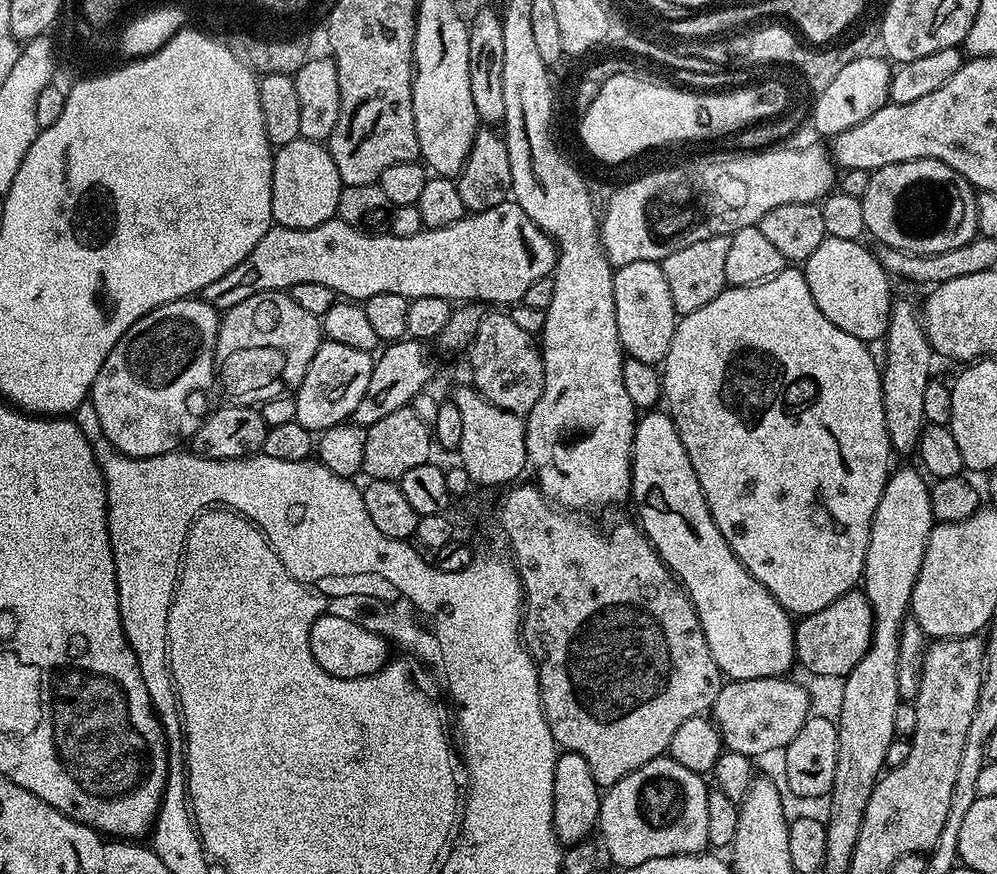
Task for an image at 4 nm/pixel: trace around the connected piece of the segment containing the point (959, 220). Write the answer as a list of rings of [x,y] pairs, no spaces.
[[[907,160],[875,169],[860,201],[867,235],[877,236],[880,244],[889,244],[909,254],[929,256],[935,252],[954,250],[976,239],[980,223],[976,213],[977,189],[962,178],[946,162],[937,160]]]

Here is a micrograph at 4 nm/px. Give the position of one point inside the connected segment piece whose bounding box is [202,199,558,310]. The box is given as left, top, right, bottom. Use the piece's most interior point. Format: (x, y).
(491, 257)

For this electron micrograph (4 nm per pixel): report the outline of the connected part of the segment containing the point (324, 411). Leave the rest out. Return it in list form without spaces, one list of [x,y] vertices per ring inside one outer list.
[[[333,340],[321,343],[300,387],[295,389],[295,420],[313,434],[319,434],[335,424],[345,423],[358,406],[358,402],[362,402],[366,386],[370,386],[373,363],[374,356],[371,352],[354,350],[354,346],[342,346]]]

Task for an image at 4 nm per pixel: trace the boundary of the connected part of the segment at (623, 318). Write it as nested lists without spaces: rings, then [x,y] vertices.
[[[647,260],[626,262],[626,266],[613,271],[612,277],[614,278],[614,318],[618,318],[618,338],[620,345],[624,347],[625,357],[647,364],[663,365],[670,350],[670,342],[674,342],[674,330],[678,319],[674,298],[670,298],[670,285],[666,282],[666,274],[662,274],[657,261]]]

